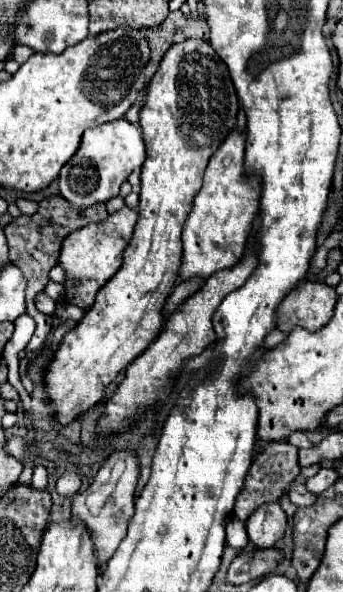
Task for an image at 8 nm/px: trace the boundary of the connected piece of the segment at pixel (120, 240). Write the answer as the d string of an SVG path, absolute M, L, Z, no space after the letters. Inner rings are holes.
M124 206L122 210L110 214L104 222L98 224L86 224L86 228L72 232L60 248L58 264L66 272L64 280L64 300L68 304L74 304L82 310L88 310L94 304L96 292L118 272L122 266L122 252L128 246L134 226L136 226L138 212Z

